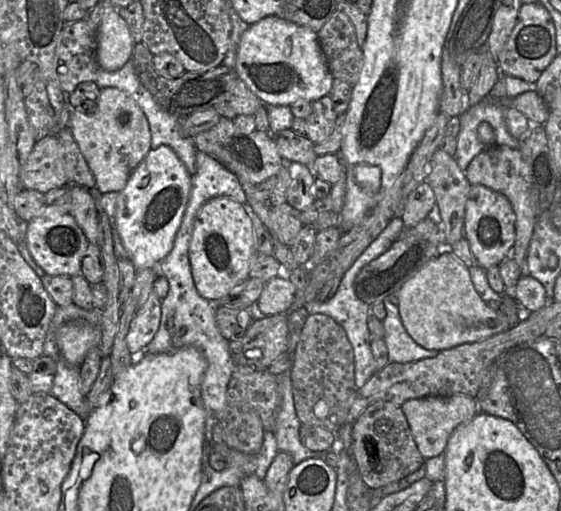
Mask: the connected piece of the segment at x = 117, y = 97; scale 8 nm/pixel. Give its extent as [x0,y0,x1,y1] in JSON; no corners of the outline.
[69,87,151,193]

